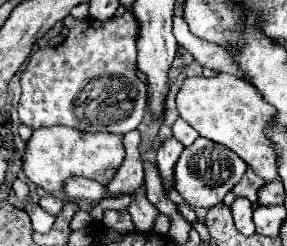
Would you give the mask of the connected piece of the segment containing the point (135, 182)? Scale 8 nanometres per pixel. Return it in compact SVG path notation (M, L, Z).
M131 131L123 135L123 145L127 155L121 169L107 185L107 189L113 191L113 195L133 195L143 185L143 165L141 165L141 155L137 151L139 141L141 141L139 131Z

